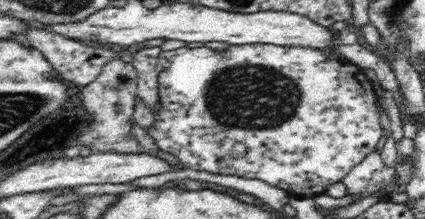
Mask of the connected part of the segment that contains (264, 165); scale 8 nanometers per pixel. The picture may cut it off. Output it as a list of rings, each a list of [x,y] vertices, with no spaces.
[[[251,43],[229,46],[222,51],[212,50],[206,46],[196,48],[185,46],[171,51],[161,51],[156,65],[160,109],[152,111],[154,125],[144,129],[155,139],[158,149],[176,157],[185,168],[206,171],[214,175],[235,175],[244,179],[258,179],[272,187],[284,190],[291,197],[312,198],[314,195],[326,193],[328,186],[342,182],[342,179],[355,166],[375,151],[378,141],[382,139],[383,132],[378,114],[380,109],[376,105],[374,83],[368,79],[364,70],[365,68],[338,56],[327,55],[320,50],[302,46]]]

